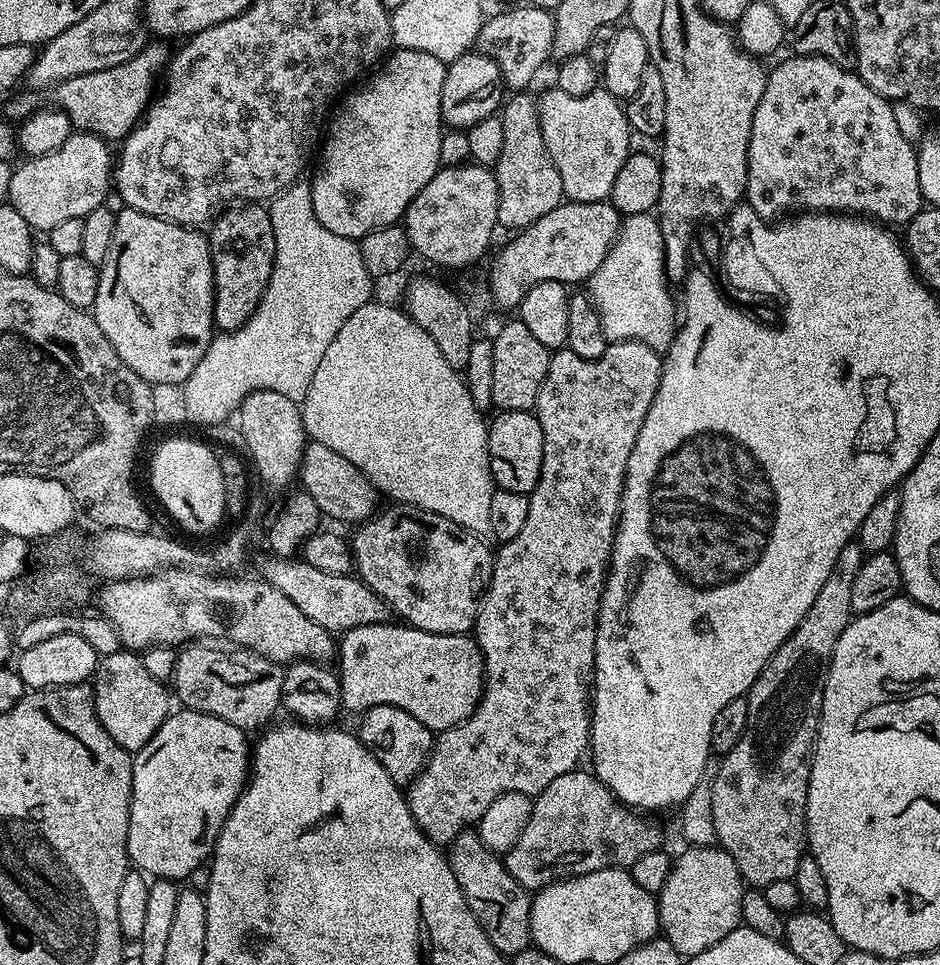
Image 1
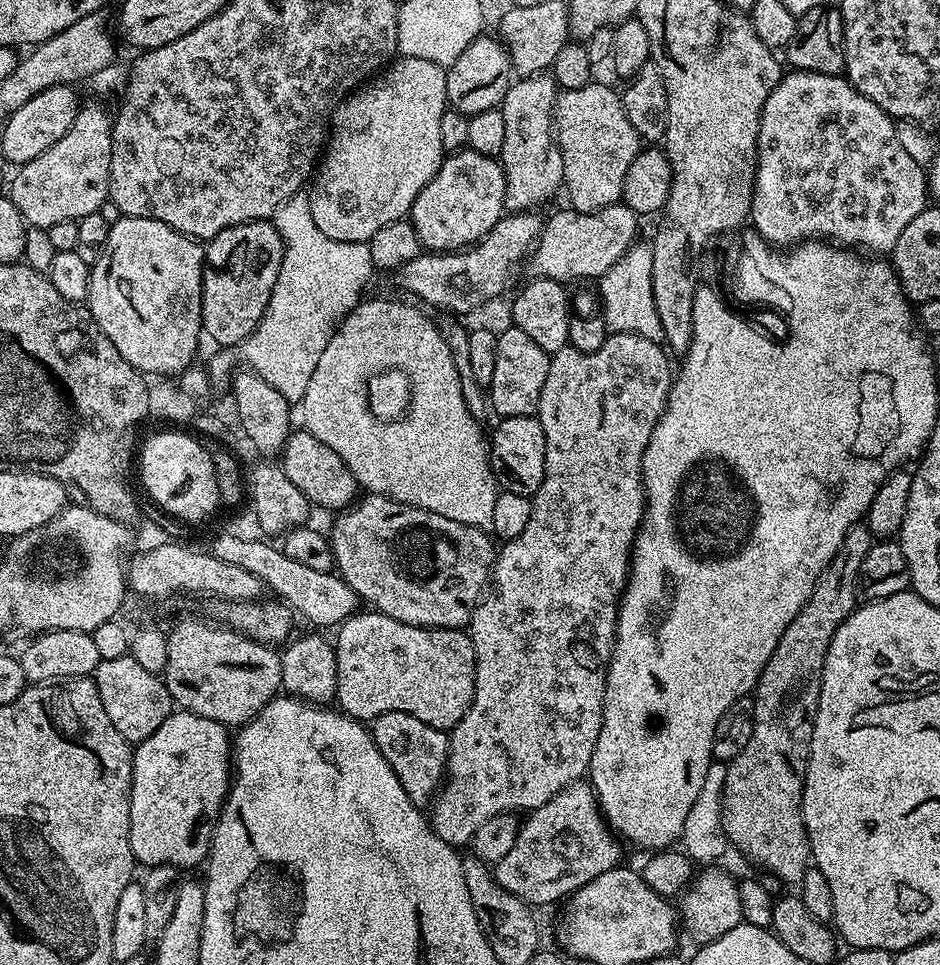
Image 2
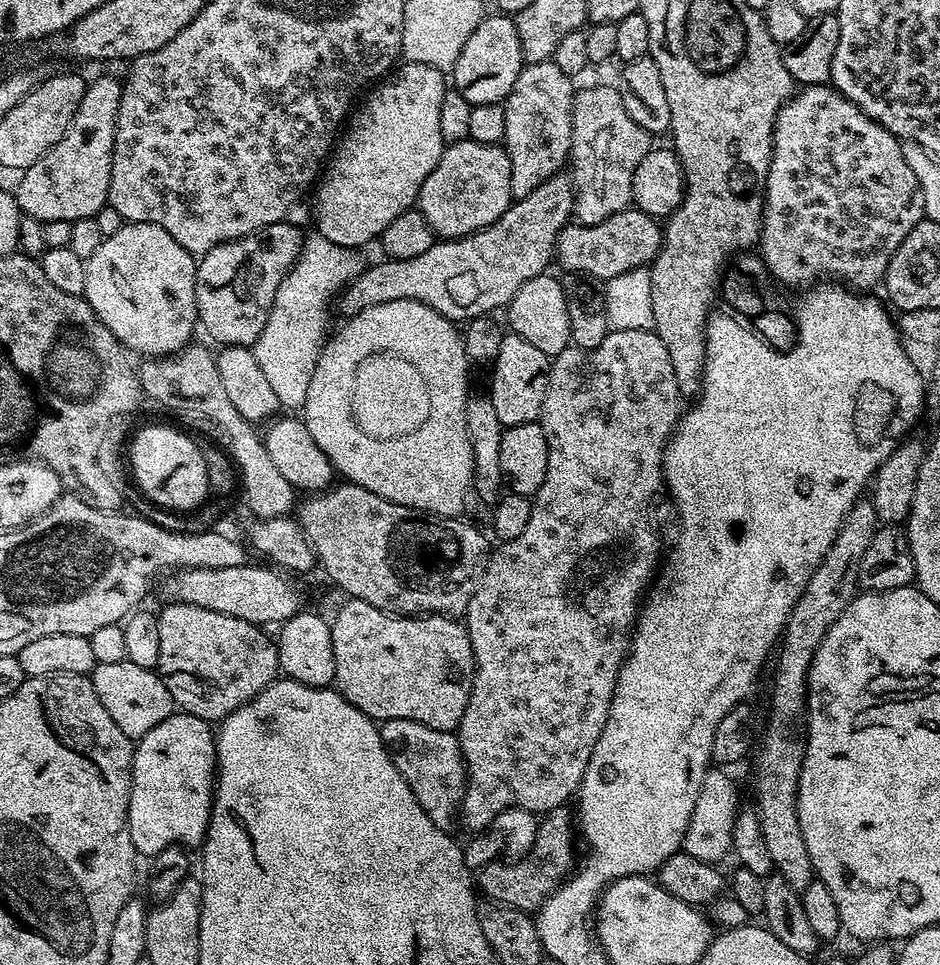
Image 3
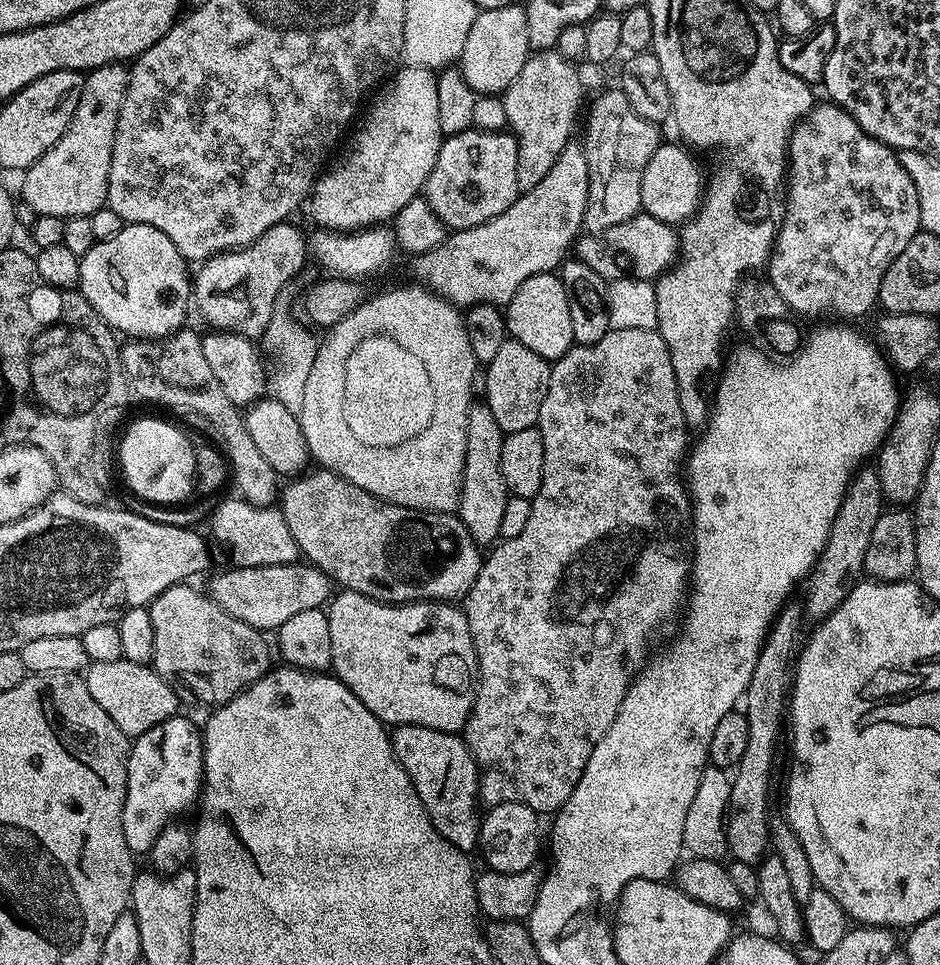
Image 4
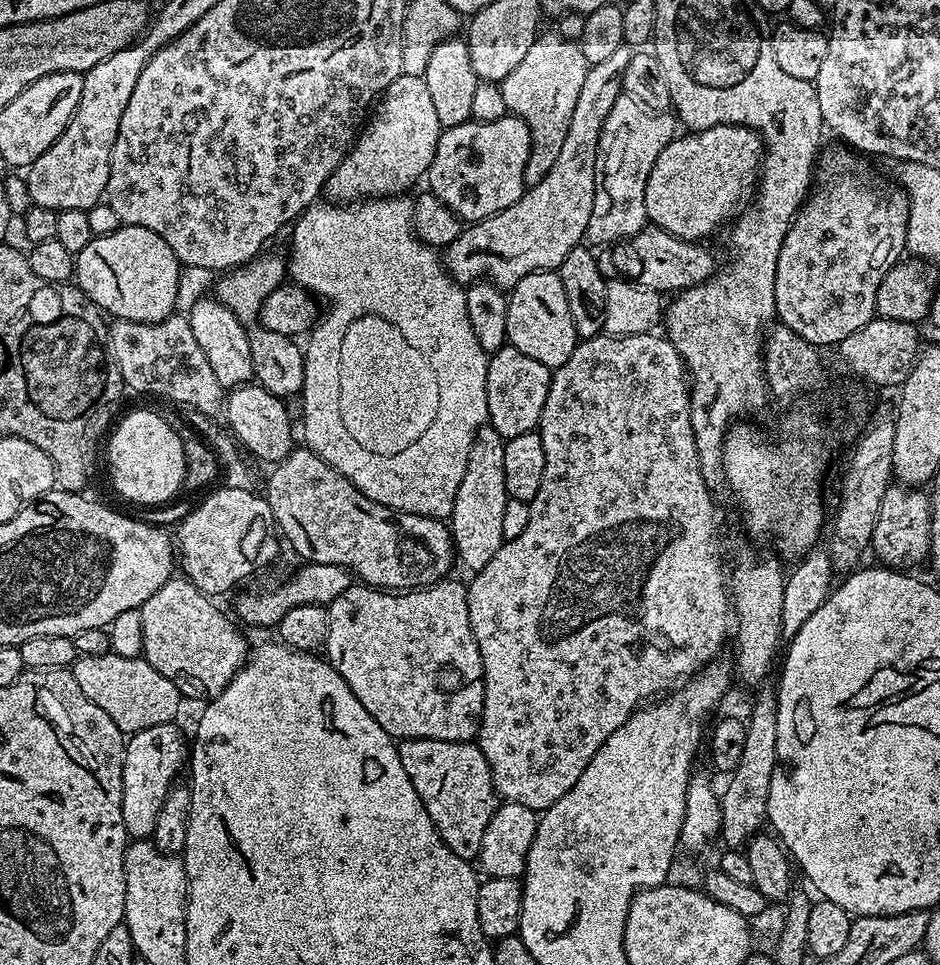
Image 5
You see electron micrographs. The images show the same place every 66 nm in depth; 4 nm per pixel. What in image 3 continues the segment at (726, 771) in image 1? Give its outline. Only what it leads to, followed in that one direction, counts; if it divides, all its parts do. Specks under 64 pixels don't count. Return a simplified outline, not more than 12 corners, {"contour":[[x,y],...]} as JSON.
{"contour":[[846,514],[778,644],[752,792],[765,852],[795,892],[814,878],[796,790],[808,671],[858,595],[878,521]]}

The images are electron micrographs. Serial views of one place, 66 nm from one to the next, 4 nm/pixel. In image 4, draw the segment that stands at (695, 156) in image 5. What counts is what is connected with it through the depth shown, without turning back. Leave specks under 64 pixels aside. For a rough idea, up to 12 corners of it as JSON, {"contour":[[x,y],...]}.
{"contour":[[661,142],[642,170],[641,209],[673,226],[700,209],[706,172]]}

